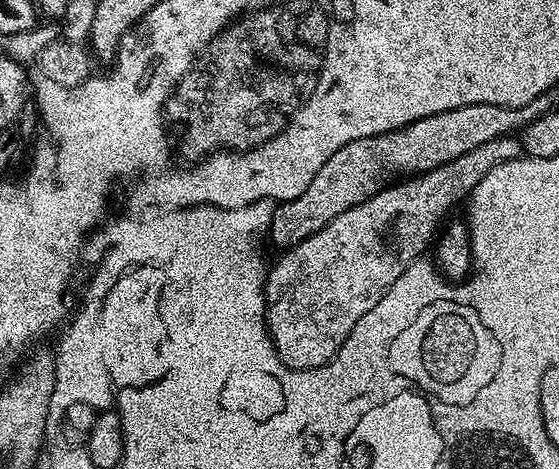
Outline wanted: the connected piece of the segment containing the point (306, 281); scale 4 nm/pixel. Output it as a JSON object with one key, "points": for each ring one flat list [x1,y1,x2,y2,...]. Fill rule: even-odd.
{"points":[[510,135,491,139,451,163,386,186,371,199,343,211,322,231,315,231,315,235,284,250,280,254,282,257,277,262,272,262,268,270,265,297,269,340,273,342,275,351,279,359,283,359,285,366,289,369,314,369,333,360,343,347,347,335,351,335,351,327,355,327,355,323,359,323,359,319,363,319,363,315,371,311,391,287,398,283,403,263,414,260,413,246,427,242,430,244,447,219,445,217,450,209,460,199,462,202,462,199,468,198,491,168,522,156,524,149,520,138]]}

